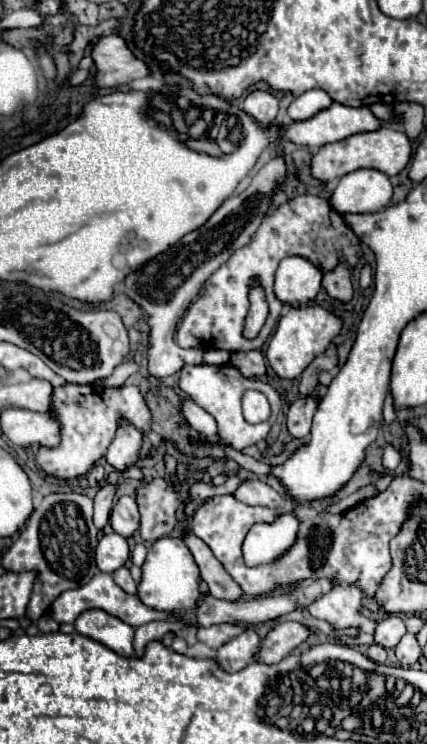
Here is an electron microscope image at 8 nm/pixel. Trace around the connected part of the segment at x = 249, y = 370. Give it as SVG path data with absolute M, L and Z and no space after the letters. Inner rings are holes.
M260 350L252 352L234 352L230 354L230 364L236 366L246 378L258 378L266 372L266 362Z

